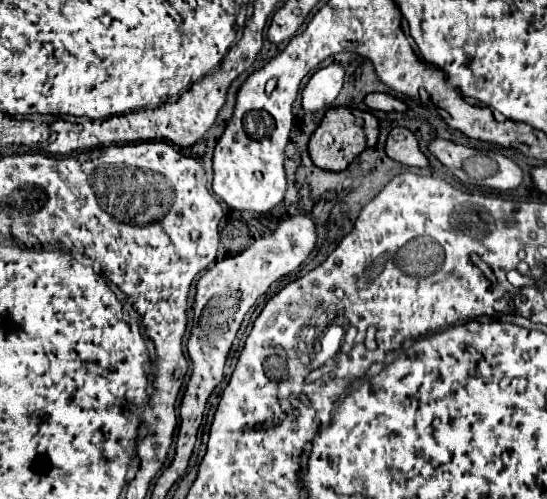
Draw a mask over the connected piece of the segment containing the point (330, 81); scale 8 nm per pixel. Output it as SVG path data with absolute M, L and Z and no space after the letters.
M330 64L320 68L302 90L302 108L306 112L316 112L330 106L340 94L344 84L344 66Z

